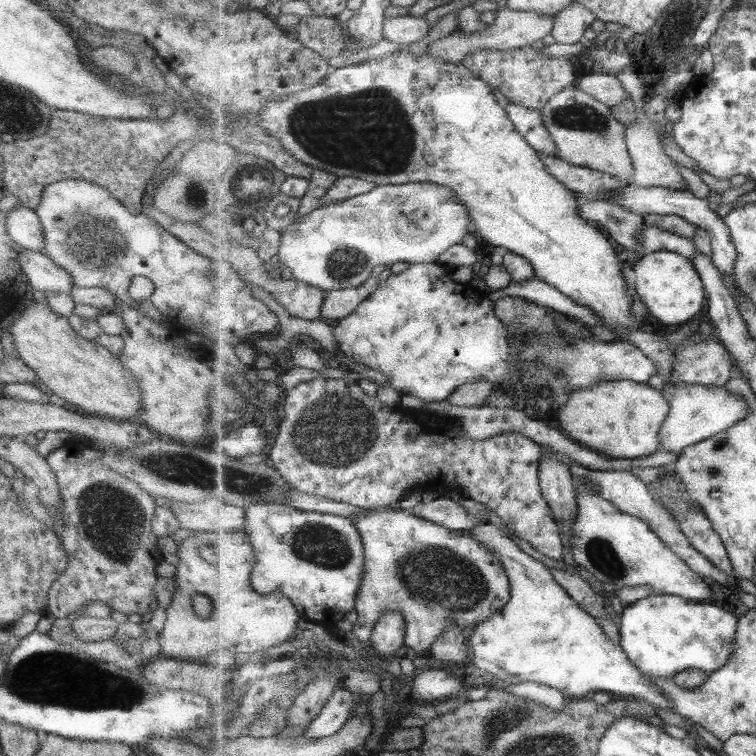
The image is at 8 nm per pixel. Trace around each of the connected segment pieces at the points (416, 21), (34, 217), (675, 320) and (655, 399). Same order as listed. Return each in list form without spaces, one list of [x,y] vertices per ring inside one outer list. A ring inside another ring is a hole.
[[[425,16],[392,17],[386,21],[385,39],[408,47],[424,40],[432,32],[432,27]]]
[[[18,204],[6,214],[6,230],[23,249],[44,250],[44,227],[34,209]]]
[[[663,250],[644,254],[634,270],[639,296],[656,319],[663,324],[684,326],[699,318],[700,310],[706,306],[708,293],[704,279],[691,258],[676,251]]]
[[[635,380],[598,382],[588,388],[570,394],[570,402],[558,405],[560,423],[568,436],[612,458],[642,458],[663,448],[662,430],[672,405],[662,390]]]

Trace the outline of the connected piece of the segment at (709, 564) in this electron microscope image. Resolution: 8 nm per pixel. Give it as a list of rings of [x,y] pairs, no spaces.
[[[575,463],[572,464],[572,474],[574,474],[579,482],[591,483],[600,495],[603,495],[604,498],[611,499],[624,513],[635,515],[637,518],[648,522],[652,530],[660,535],[668,546],[683,558],[697,574],[703,577],[712,577],[718,583],[730,585],[733,577],[726,575],[712,560],[709,560],[692,545],[691,539],[682,531],[681,523],[655,497],[651,485],[643,482],[632,471],[596,471]]]

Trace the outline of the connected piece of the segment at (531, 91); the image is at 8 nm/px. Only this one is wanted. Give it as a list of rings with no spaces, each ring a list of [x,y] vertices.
[[[526,46],[520,49],[479,49],[465,59],[467,68],[476,76],[499,88],[512,104],[525,108],[541,110],[545,108],[556,94],[573,88],[578,80],[574,64],[567,58],[548,59],[539,50]]]

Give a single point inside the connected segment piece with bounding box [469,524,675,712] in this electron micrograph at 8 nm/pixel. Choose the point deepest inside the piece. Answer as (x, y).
(543, 635)

